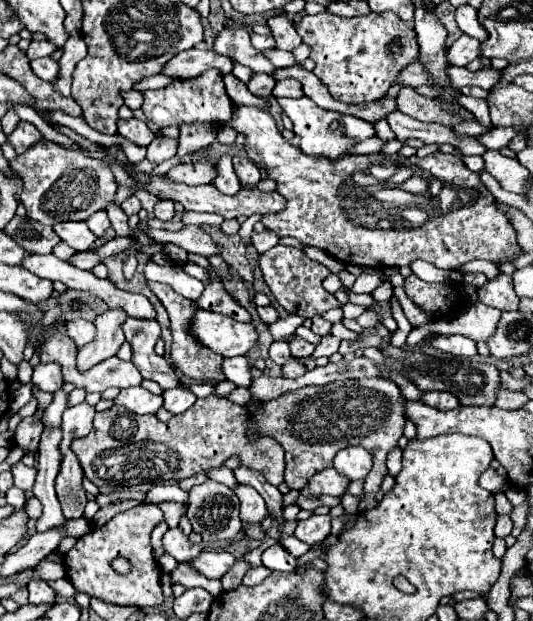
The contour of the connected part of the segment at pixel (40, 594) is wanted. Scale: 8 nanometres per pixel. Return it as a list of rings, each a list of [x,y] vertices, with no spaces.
[[[34,580],[28,584],[28,600],[30,604],[54,604],[56,602],[56,592],[46,584],[46,582],[40,582],[40,580]]]

